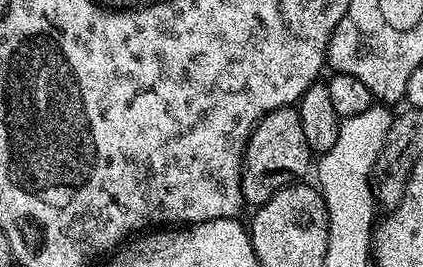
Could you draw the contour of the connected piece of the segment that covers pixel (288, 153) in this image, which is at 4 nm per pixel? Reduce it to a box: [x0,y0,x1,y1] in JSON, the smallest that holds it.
[242,106,312,205]

